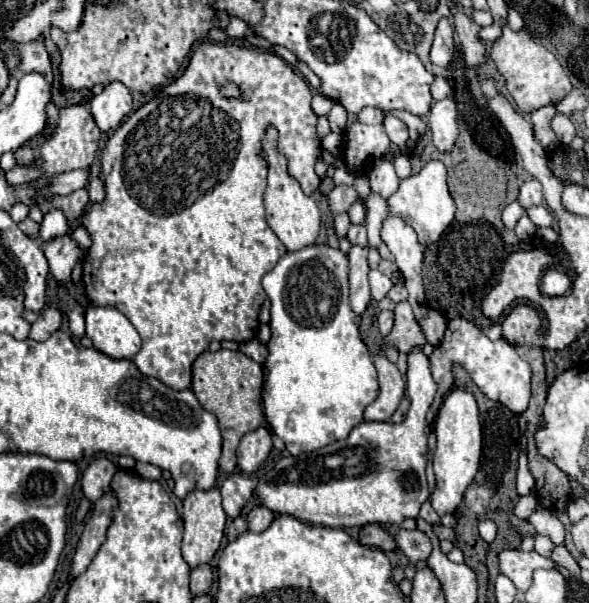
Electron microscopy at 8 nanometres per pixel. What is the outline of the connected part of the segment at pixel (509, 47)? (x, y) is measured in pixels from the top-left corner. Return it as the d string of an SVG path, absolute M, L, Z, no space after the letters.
M504 25L502 27L502 35L492 43L490 47L490 57L494 57L494 65L498 69L498 73L504 77L506 81L506 89L510 93L510 97L514 99L516 107L522 111L522 113L532 113L544 105L556 105L560 103L568 93L570 93L570 79L564 75L562 71L562 65L556 61L556 57L542 45L534 43L530 33L528 31L512 31L510 25Z

